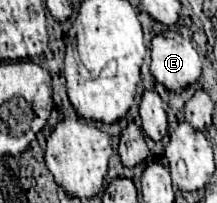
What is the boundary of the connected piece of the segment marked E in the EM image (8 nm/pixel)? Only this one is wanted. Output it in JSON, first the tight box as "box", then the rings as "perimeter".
{"box":[151,30,201,90],"perimeter":[[[165,30],[153,38],[151,74],[167,90],[183,90],[201,76],[201,58],[179,32]]]}

